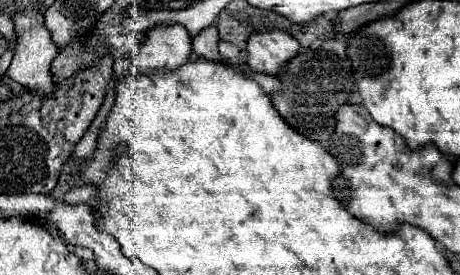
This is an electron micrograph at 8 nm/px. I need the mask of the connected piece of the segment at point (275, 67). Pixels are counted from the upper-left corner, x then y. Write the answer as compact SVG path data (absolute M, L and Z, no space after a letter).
M263 31L249 37L247 67L253 73L279 75L299 51L299 41L285 31Z

